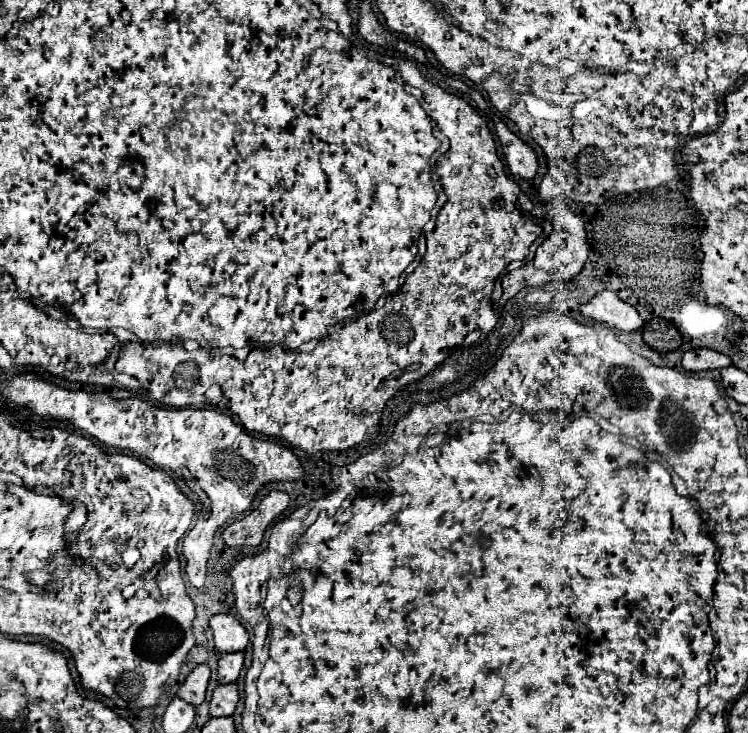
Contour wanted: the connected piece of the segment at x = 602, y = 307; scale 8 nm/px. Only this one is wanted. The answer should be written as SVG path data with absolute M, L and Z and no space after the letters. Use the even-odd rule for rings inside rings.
M603 290L595 294L589 302L585 302L581 306L581 314L585 318L605 322L607 326L617 328L621 332L631 332L643 326L639 312L631 304L623 302L615 292L609 290Z

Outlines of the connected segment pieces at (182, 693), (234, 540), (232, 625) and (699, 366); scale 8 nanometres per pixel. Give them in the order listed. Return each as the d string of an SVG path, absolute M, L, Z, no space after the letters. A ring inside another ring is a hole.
M199 664L189 672L185 682L179 686L177 696L183 698L185 702L193 704L193 706L199 706L205 700L207 682L209 682L209 666L207 664Z
M271 490L263 496L255 510L249 510L239 522L229 524L221 538L229 546L257 546L267 530L267 526L287 508L289 494L281 490Z
M215 614L209 620L213 634L215 634L215 646L219 652L239 652L245 650L249 642L249 634L243 628L243 624L231 616L231 614Z
M691 348L683 354L683 368L691 370L691 372L699 372L699 370L721 370L731 366L731 358L715 352L711 348Z

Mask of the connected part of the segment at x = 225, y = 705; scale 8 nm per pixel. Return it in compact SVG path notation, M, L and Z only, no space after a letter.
M225 684L225 686L217 686L213 690L211 696L211 704L209 704L209 712L211 716L231 716L235 712L235 706L239 702L239 692L237 692L237 684Z

